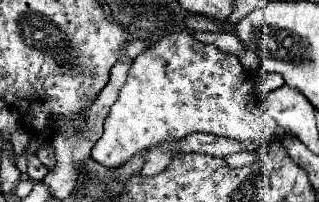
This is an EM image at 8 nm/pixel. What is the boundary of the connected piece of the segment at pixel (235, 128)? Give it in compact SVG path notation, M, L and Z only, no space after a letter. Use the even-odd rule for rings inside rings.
M187 31L165 35L133 59L125 87L105 119L105 131L95 143L91 157L115 169L135 153L197 131L239 141L269 139L275 135L277 123L257 105L254 91L255 83L237 55L205 45Z

